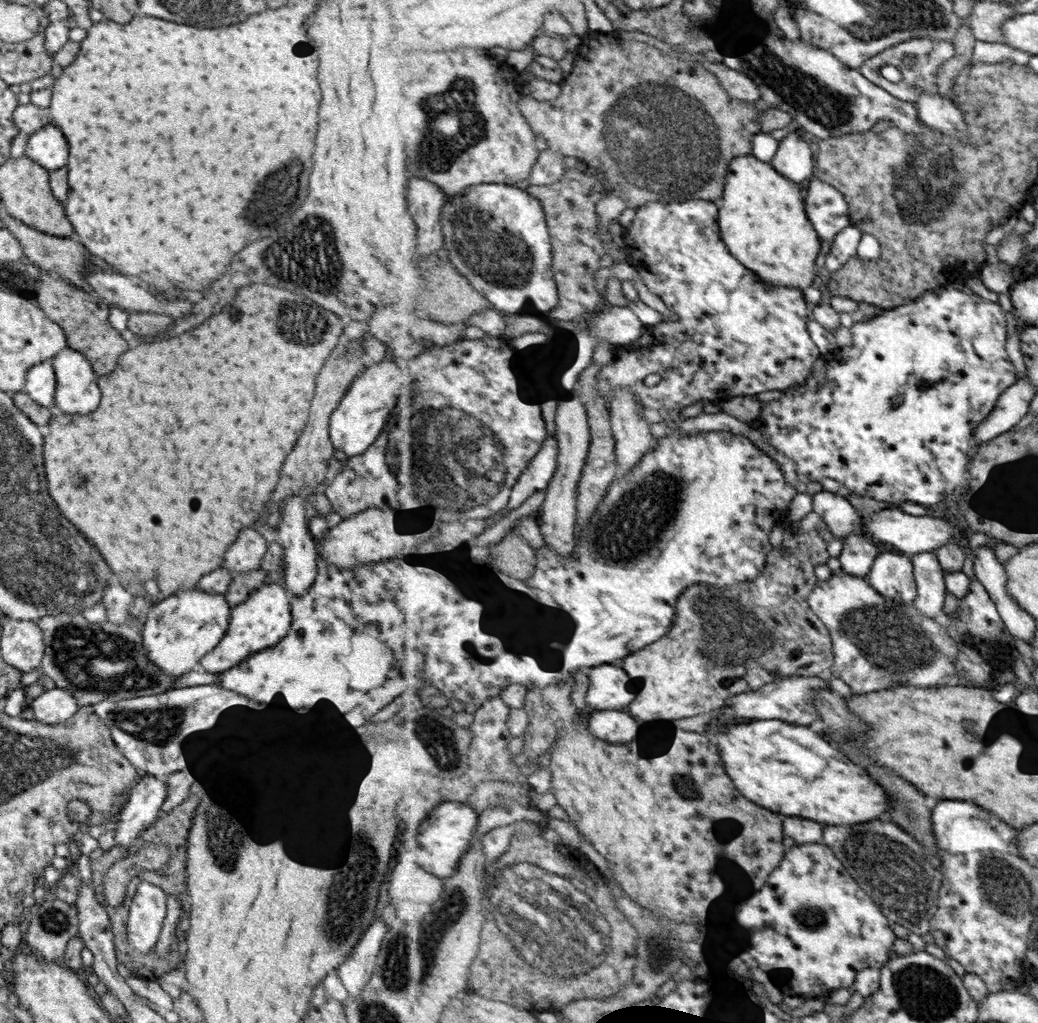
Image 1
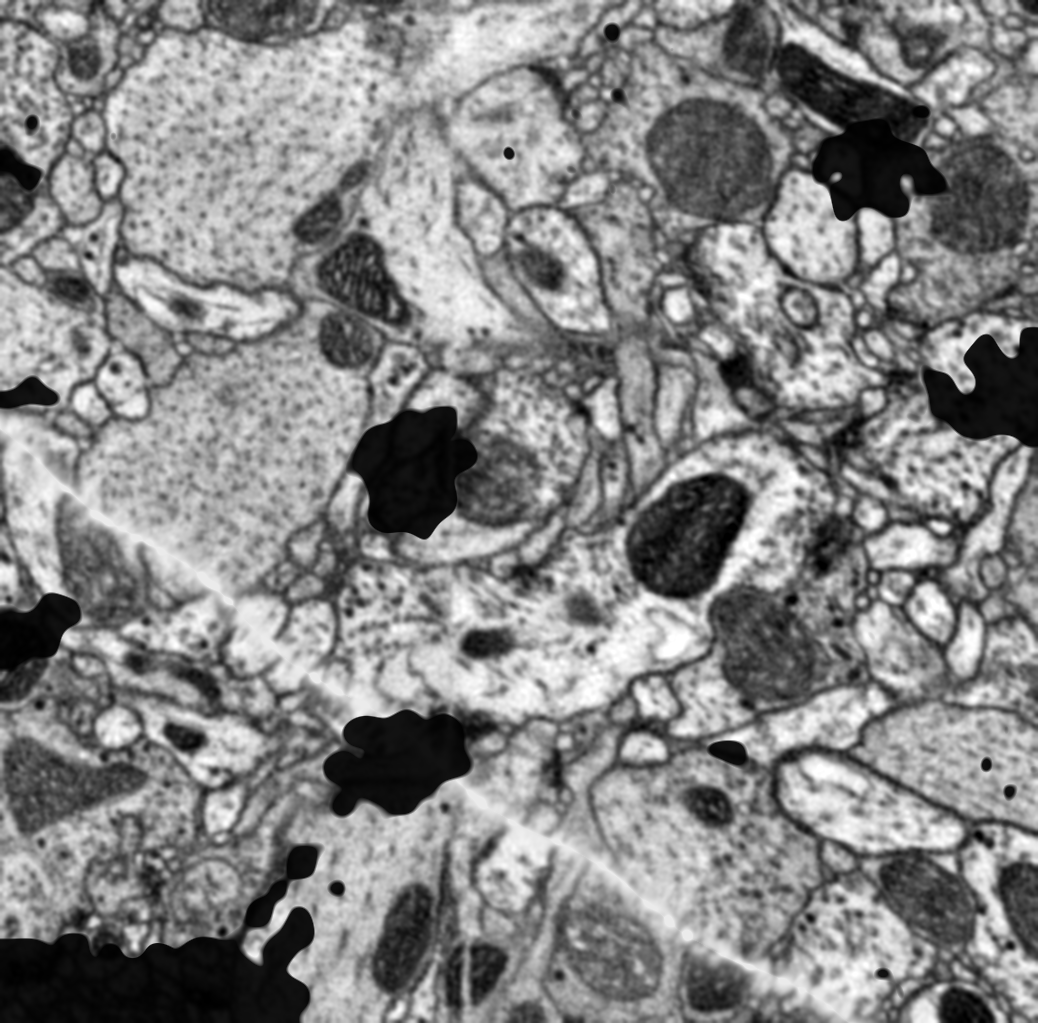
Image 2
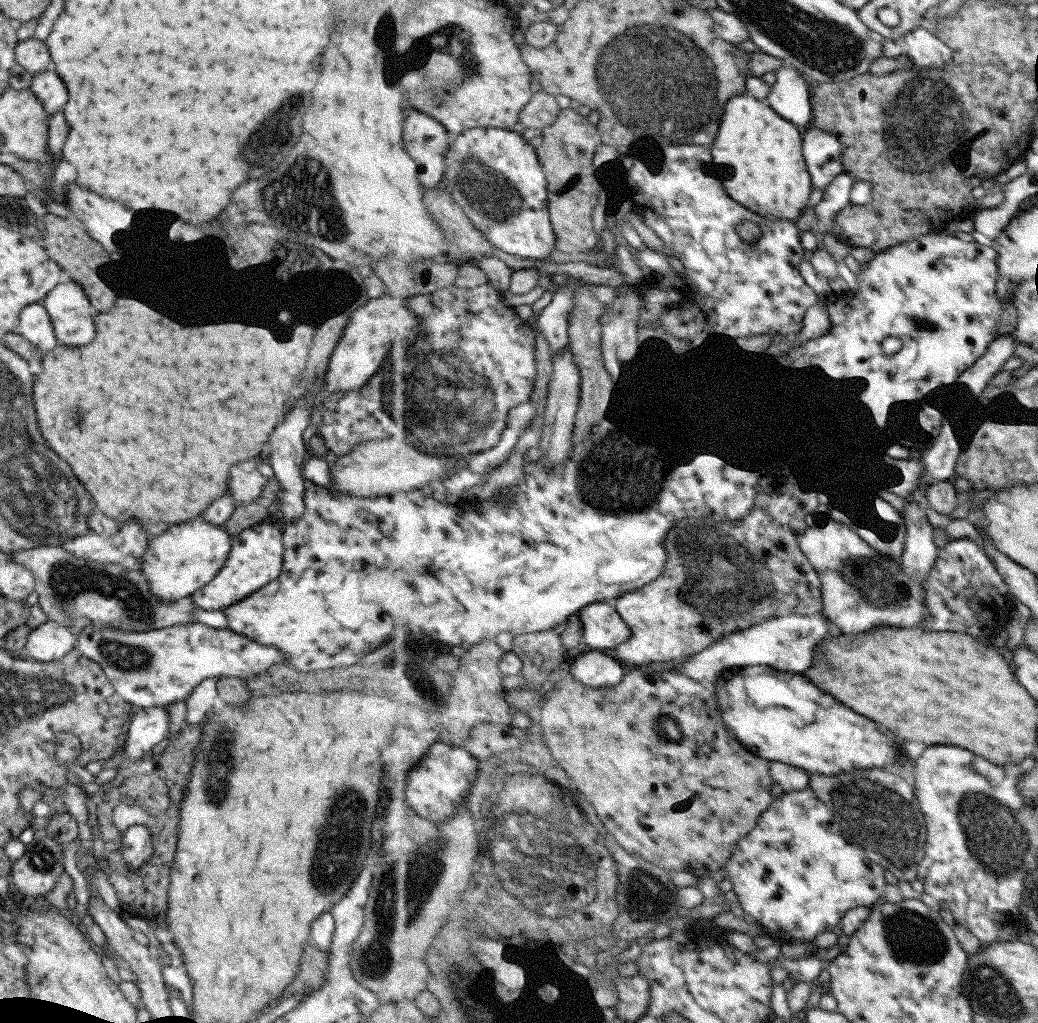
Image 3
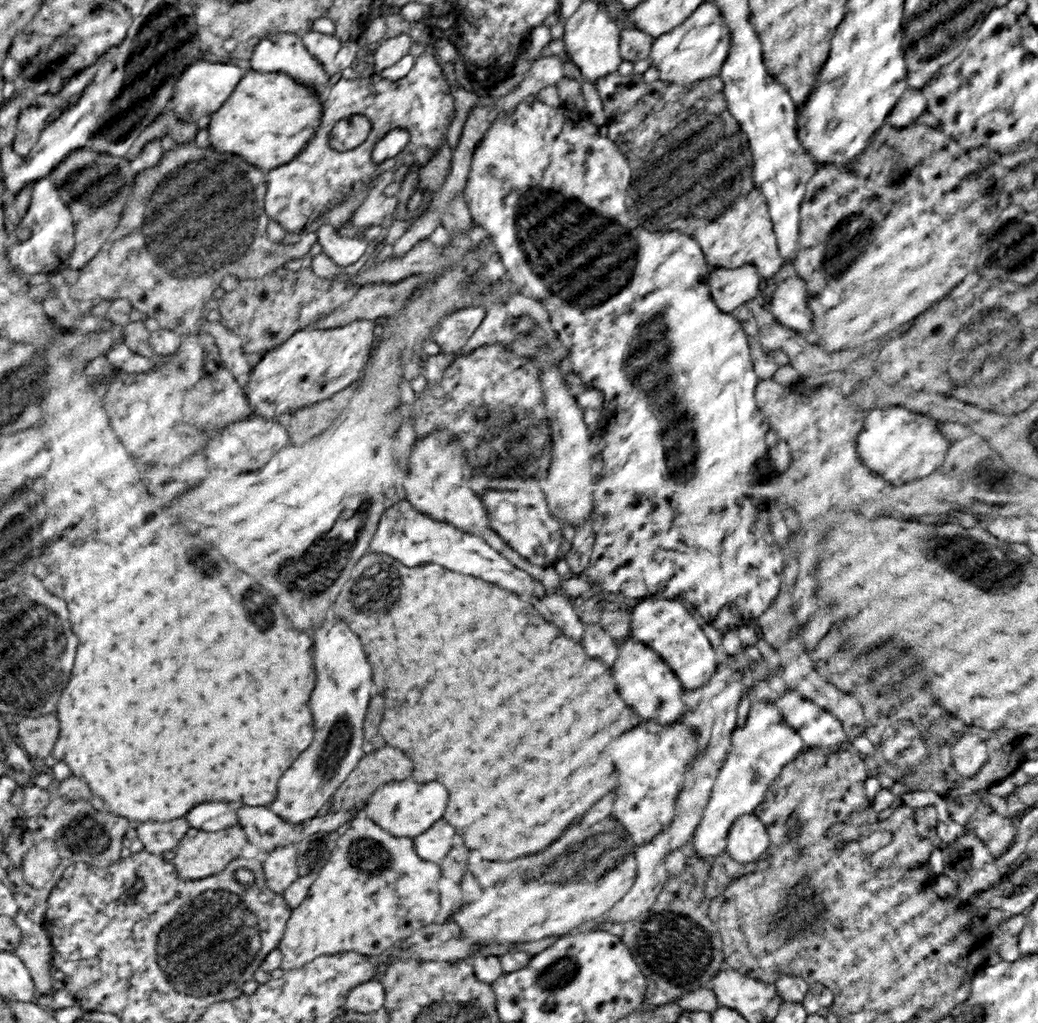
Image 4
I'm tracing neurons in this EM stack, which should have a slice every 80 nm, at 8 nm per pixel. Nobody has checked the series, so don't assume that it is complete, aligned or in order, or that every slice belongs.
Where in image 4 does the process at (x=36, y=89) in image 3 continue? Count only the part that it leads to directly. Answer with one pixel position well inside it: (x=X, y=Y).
(x=209, y=817)

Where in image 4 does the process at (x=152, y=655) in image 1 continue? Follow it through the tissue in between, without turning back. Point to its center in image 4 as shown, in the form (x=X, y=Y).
(x=646, y=682)

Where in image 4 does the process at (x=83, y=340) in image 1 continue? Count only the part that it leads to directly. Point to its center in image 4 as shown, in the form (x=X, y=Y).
(x=372, y=770)

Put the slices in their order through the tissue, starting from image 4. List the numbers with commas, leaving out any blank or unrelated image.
4, 2, 3, 1

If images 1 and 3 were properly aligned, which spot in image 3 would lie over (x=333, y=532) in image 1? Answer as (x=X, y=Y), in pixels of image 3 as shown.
(x=325, y=471)

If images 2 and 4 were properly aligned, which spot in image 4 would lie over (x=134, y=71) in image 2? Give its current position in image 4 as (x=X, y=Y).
(x=97, y=790)

